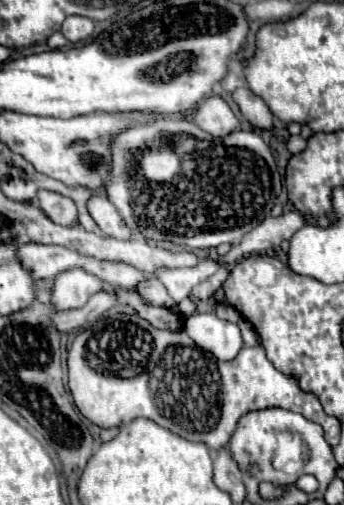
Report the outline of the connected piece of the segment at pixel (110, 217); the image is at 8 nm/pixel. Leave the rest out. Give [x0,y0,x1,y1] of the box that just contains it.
[89,197,131,239]

